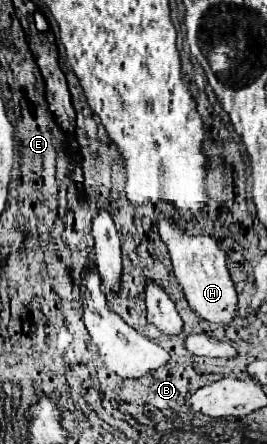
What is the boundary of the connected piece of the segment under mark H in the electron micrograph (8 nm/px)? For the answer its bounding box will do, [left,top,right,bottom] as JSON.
[157,212,237,322]

